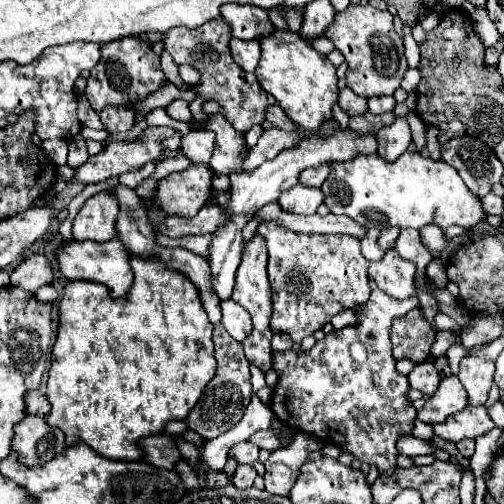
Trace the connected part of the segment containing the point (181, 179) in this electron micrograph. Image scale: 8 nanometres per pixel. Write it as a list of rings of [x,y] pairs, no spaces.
[[[191,163],[185,171],[159,181],[157,199],[151,207],[163,207],[165,215],[197,215],[211,197],[211,177],[209,165]]]

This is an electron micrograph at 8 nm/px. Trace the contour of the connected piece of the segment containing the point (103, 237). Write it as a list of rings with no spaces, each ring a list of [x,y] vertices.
[[[101,191],[87,199],[79,209],[73,223],[73,239],[75,241],[109,241],[115,233],[115,219],[119,213],[119,203],[115,193]]]

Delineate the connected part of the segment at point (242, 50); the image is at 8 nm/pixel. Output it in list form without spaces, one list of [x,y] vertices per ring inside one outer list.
[[[231,37],[229,49],[231,49],[231,55],[233,55],[235,63],[237,63],[243,71],[249,71],[249,73],[255,71],[257,63],[259,63],[259,55],[261,55],[261,47],[259,47],[259,41],[257,41],[257,39],[253,39],[253,41],[243,41],[243,39]]]

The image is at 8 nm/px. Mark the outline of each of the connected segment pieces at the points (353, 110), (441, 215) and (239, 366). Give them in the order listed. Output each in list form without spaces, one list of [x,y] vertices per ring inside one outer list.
[[[345,87],[345,89],[339,93],[339,101],[337,101],[337,103],[339,103],[339,107],[341,107],[349,117],[361,115],[361,113],[367,111],[367,99],[355,95],[349,87]]]
[[[405,151],[397,161],[389,163],[377,153],[357,155],[357,159],[345,163],[333,163],[329,179],[323,183],[325,205],[331,213],[347,215],[365,227],[413,227],[421,229],[425,225],[439,225],[447,229],[459,225],[465,229],[475,227],[485,219],[483,205],[475,197],[459,173],[445,161],[433,161],[421,153]]]
[[[223,323],[215,325],[213,343],[215,343],[215,359],[217,359],[215,377],[207,383],[201,399],[197,401],[197,407],[193,407],[193,411],[189,413],[189,419],[185,419],[187,427],[205,439],[215,439],[217,435],[221,435],[227,429],[231,429],[233,425],[237,425],[253,395],[251,381],[249,381],[249,361],[245,359],[241,343],[231,339],[231,335],[223,327]]]

